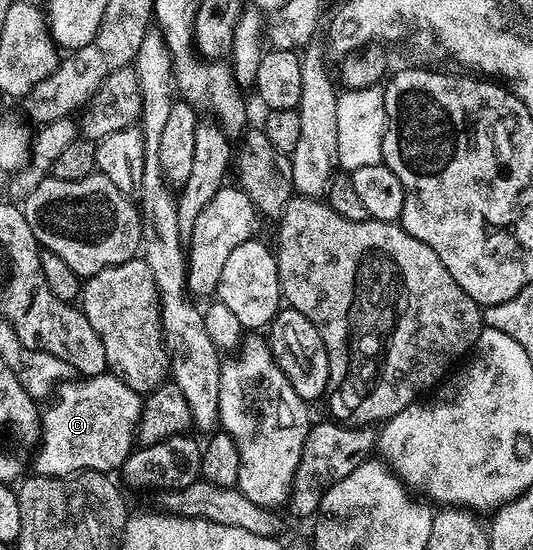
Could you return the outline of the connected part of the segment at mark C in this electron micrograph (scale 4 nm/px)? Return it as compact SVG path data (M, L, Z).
M102 373L99 376L91 376L87 378L75 378L67 380L58 385L53 393L50 405L46 409L42 408L40 412L40 429L42 428L42 445L38 448L38 453L34 456L33 471L39 476L73 476L80 472L104 472L107 474L121 469L122 463L129 458L132 449L136 444L136 429L138 426L138 418L142 413L143 397L139 393L133 392L126 383L116 376L109 373Z

